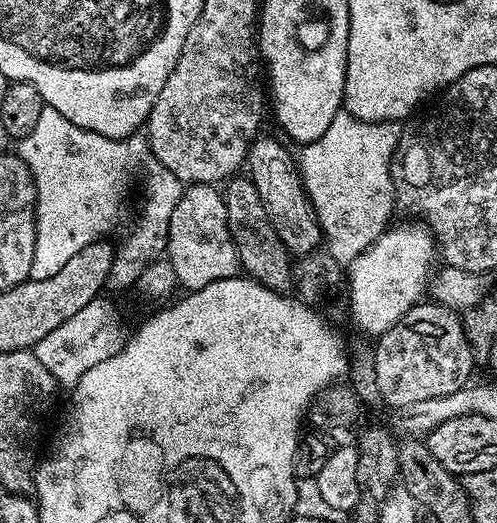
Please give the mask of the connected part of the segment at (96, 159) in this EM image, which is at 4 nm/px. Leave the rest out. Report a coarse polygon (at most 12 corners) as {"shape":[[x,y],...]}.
{"shape":[[44,105],[17,153],[39,223],[30,280],[107,236],[147,177],[107,286],[166,251],[185,186],[142,133],[106,138]]}

